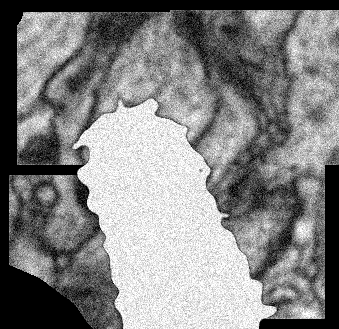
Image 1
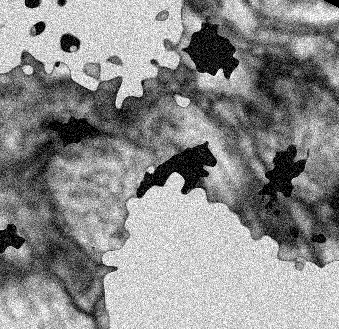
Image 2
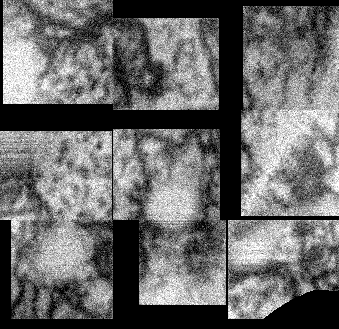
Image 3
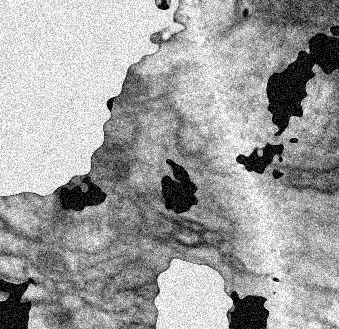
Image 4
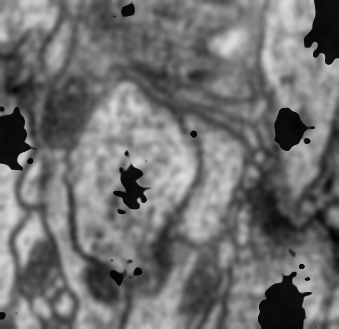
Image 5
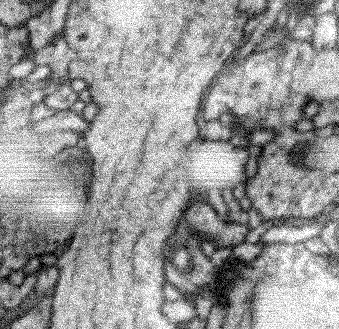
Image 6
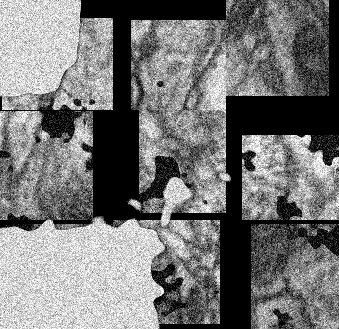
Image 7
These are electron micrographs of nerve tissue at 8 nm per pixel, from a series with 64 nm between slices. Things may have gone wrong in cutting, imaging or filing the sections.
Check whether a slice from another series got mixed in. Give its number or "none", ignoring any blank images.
6

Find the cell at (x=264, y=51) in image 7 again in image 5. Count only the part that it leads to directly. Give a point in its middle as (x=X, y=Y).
(x=65, y=305)

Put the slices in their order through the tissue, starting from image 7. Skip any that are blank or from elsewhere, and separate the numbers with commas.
7, 4, 3, 2, 1, 5

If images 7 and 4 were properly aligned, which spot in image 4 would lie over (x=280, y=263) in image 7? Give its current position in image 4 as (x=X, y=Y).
(x=265, y=8)

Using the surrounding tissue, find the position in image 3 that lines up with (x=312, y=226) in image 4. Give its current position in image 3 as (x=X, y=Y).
(x=180, y=38)

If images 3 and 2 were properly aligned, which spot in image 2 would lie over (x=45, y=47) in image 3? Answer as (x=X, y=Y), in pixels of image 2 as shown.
(x=31, y=197)

